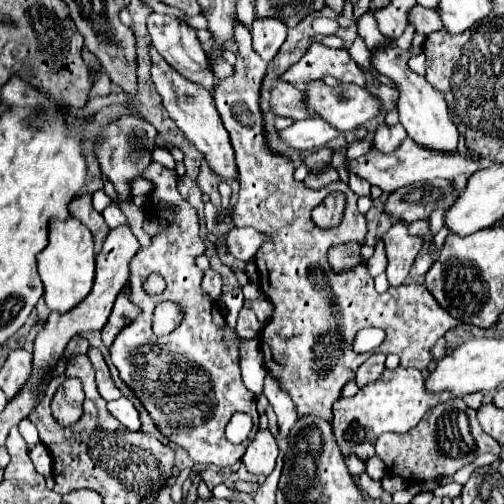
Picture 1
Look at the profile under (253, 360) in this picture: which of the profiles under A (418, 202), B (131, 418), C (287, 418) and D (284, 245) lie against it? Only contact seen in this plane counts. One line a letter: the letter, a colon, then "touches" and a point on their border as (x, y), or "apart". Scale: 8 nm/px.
A: apart
B: apart
C: touches (263, 383)
D: touches (263, 356)

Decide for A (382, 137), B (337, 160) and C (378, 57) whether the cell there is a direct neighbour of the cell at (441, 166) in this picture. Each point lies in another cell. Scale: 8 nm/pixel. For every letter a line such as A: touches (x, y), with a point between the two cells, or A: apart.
A: touches (393, 150)
B: touches (346, 168)
C: touches (429, 148)

